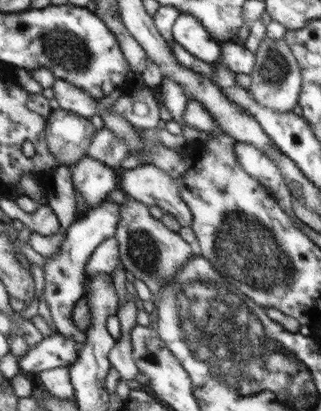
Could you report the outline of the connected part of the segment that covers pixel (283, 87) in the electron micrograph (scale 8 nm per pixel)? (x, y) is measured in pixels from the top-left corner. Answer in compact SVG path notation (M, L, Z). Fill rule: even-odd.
M265 37L256 52L257 62L251 71L252 83L248 88L257 104L275 112L291 112L299 106L302 80L299 63L283 39Z

